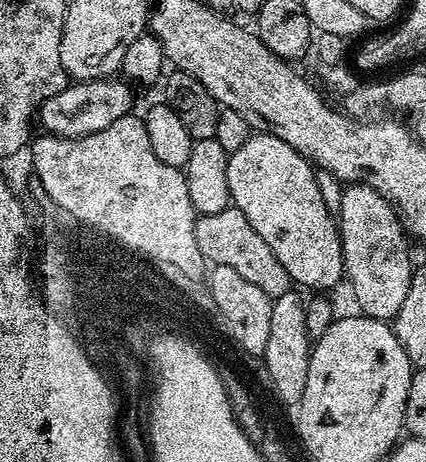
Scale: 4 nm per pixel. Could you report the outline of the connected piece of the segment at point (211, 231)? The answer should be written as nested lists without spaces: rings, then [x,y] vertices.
[[[230,207],[218,211],[215,215],[198,216],[195,243],[199,247],[199,251],[203,251],[206,262],[210,266],[232,267],[236,273],[243,275],[243,279],[255,283],[255,287],[259,287],[259,291],[263,291],[263,295],[275,299],[279,295],[290,292],[291,282],[287,271],[283,271],[283,263],[279,263],[279,259],[275,259],[271,247],[267,247],[267,243],[263,243],[259,231],[255,231],[255,227],[251,227],[251,223],[247,223],[247,215],[243,215],[243,211]]]

